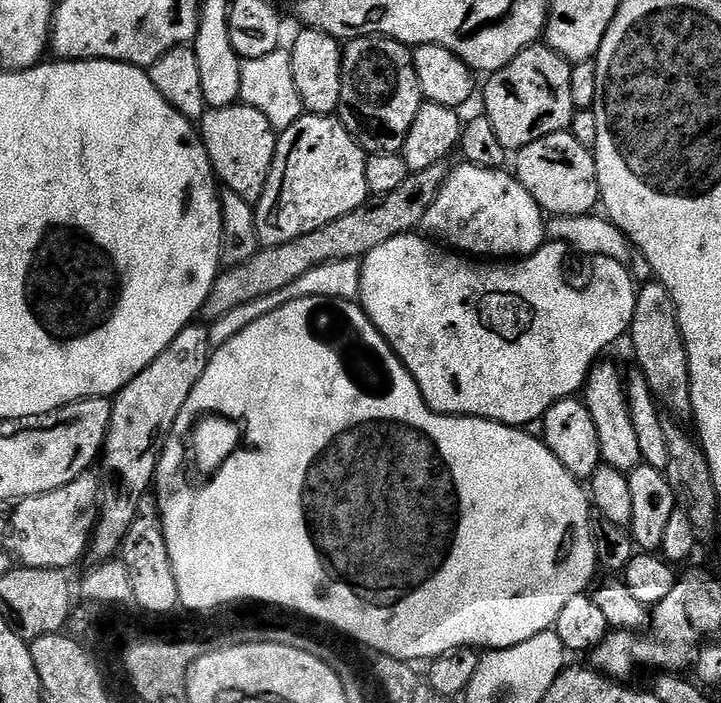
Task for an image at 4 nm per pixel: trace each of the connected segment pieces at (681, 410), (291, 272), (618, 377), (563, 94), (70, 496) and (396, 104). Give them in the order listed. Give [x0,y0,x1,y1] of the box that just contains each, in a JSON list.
[[630,282,692,421],[203,162,449,322],[582,362,640,472],[483,42,572,150],[3,470,100,570],[338,36,422,153]]

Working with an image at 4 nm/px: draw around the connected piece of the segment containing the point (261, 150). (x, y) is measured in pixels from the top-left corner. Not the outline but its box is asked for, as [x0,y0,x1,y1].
[198,102,278,206]

